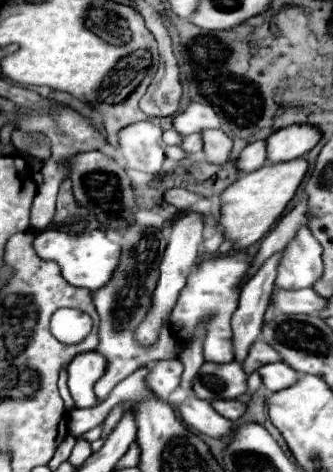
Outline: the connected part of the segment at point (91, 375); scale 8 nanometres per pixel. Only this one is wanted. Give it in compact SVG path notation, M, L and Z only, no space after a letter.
M98 351L80 353L68 365L68 389L76 407L94 407L98 403L94 393L95 382L104 374L106 361Z

